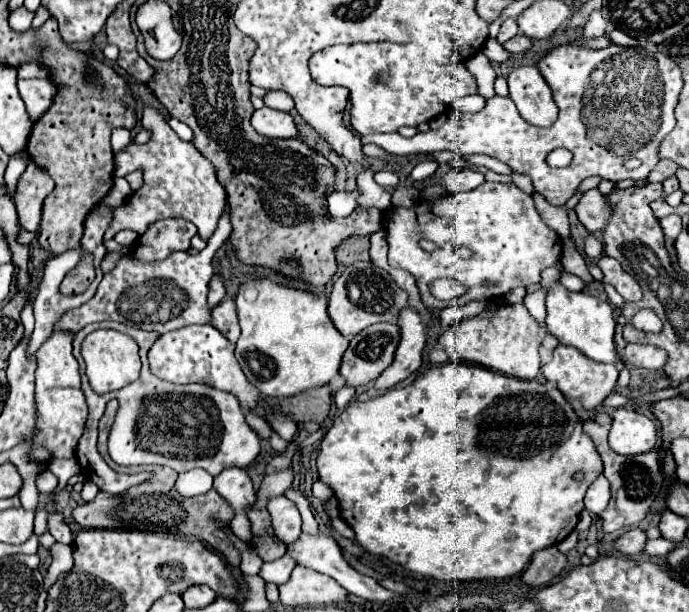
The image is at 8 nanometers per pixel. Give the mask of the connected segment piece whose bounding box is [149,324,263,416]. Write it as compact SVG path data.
M211 324L185 326L181 330L173 330L173 332L163 334L149 350L149 366L157 378L173 382L173 384L207 382L209 386L231 392L239 398L241 408L253 410L259 416L263 416L263 410L255 408L255 402L259 400L259 392L255 390L255 386L249 384L249 380L245 378L245 374L235 358L235 344L231 344Z

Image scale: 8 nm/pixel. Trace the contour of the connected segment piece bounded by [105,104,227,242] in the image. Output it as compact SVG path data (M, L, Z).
M145 104L141 124L153 132L151 140L147 144L131 144L127 150L115 153L113 177L125 177L141 168L145 182L137 192L133 192L129 202L115 210L115 220L105 232L105 240L113 238L119 230L125 228L135 230L141 236L149 224L161 218L185 218L197 226L199 236L207 242L215 232L227 204L227 192L215 176L215 166L193 146L193 142L181 140L157 108Z

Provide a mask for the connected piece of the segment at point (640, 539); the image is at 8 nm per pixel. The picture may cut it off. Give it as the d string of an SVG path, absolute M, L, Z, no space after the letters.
M633 528L615 540L615 550L625 556L637 556L637 554L641 554L645 542L647 542L645 532L641 528Z

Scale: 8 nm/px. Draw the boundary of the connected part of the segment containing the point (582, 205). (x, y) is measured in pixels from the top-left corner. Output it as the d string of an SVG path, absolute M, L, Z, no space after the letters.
M587 190L579 204L575 206L575 212L581 220L581 224L593 234L593 232L601 232L607 222L611 220L611 206L607 206L607 198L597 190Z

